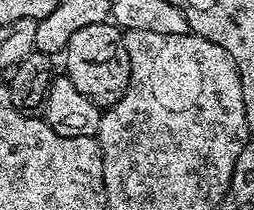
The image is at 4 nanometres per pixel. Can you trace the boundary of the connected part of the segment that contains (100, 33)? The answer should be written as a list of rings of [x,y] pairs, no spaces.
[[[112,21],[99,25],[86,25],[79,29],[75,37],[66,45],[63,52],[65,59],[64,74],[83,93],[83,97],[91,100],[96,107],[108,109],[123,97],[131,77],[131,61],[127,57],[127,45],[122,28]]]

